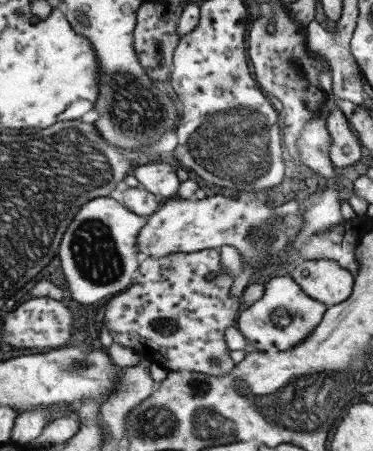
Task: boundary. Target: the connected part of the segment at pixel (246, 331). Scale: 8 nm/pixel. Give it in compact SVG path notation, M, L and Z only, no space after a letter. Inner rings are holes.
M290 277L284 282L269 280L264 284L263 296L241 309L237 317L236 328L246 338L249 351L284 351L303 342L320 323L327 306L318 300L312 300Z

